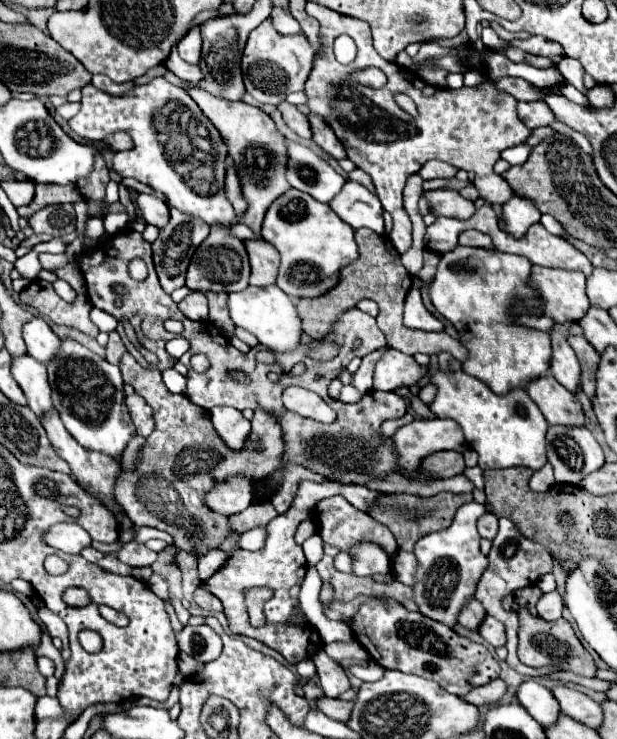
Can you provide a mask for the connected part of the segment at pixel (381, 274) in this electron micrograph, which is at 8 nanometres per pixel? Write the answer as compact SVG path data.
M357 229L355 231L355 241L359 247L359 257L341 269L339 283L329 289L325 295L315 297L315 299L297 299L297 313L301 317L301 329L307 333L311 339L323 339L327 331L331 329L333 321L349 307L355 307L357 301L361 299L373 299L379 305L379 315L377 315L377 327L385 333L387 345L397 345L397 351L403 351L405 355L415 355L415 353L439 353L439 351L449 351L455 359L465 361L467 349L453 337L449 337L445 331L441 333L427 333L419 329L409 329L403 325L403 301L407 297L409 287L413 285L411 275L401 263L399 253L393 249L387 237L377 235L369 229Z

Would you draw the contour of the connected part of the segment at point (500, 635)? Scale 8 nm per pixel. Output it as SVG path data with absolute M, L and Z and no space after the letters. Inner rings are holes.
M489 615L485 617L485 621L483 621L481 629L479 629L479 635L481 635L485 641L489 641L495 649L497 649L497 647L503 647L503 645L507 643L507 635L505 635L503 623L497 621L497 619L493 619L493 617L489 617Z

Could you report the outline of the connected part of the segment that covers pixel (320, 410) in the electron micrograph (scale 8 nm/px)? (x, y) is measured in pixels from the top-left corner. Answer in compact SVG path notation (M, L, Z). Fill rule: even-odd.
M287 387L283 391L283 403L289 411L295 411L303 417L315 419L319 423L333 423L335 411L313 391L301 389L301 387Z

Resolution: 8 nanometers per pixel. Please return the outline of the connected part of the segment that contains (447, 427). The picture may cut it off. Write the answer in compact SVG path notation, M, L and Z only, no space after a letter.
M413 419L411 423L399 427L393 437L393 449L397 453L397 465L401 473L411 481L433 481L435 477L427 477L427 473L421 467L421 461L429 457L435 451L465 451L465 437L461 433L461 427L455 421L449 419Z

